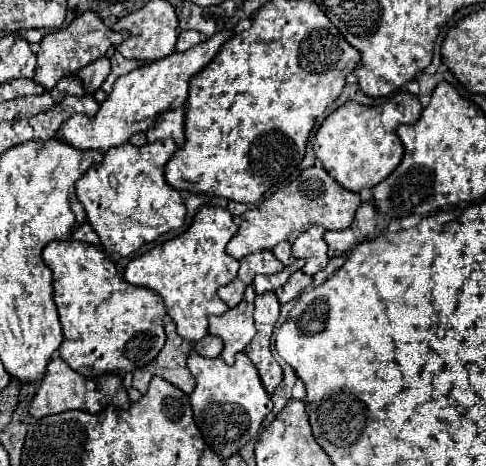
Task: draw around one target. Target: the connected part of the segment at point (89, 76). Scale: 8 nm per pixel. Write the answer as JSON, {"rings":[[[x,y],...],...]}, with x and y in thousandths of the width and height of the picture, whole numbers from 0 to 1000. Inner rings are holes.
{"rings":[[[210,122],[210,127],[169,144],[156,161],[165,165],[177,200],[193,204],[206,191],[206,182],[214,178],[214,170],[222,165],[222,157],[226,157],[226,131],[222,131],[222,122]]]}

